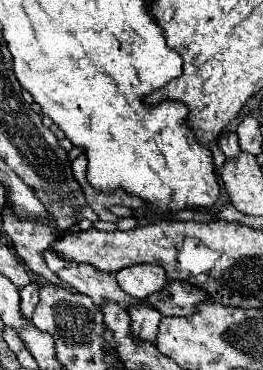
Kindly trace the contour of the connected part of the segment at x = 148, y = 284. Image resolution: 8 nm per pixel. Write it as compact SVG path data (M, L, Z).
M132 265L126 269L120 269L116 273L120 289L138 299L146 299L148 295L160 291L166 283L166 271L160 265Z

